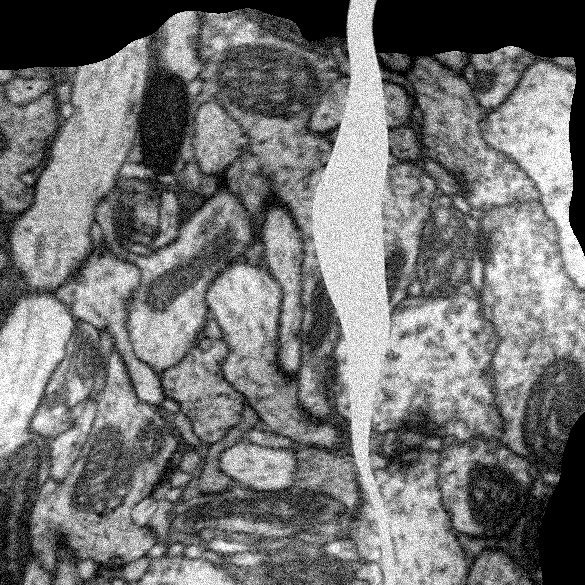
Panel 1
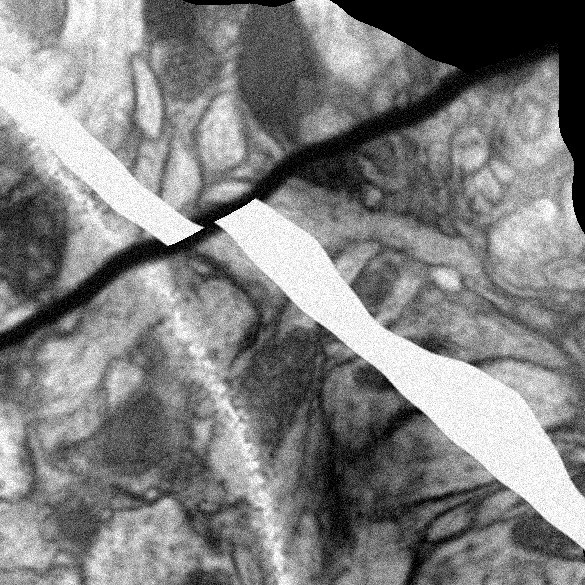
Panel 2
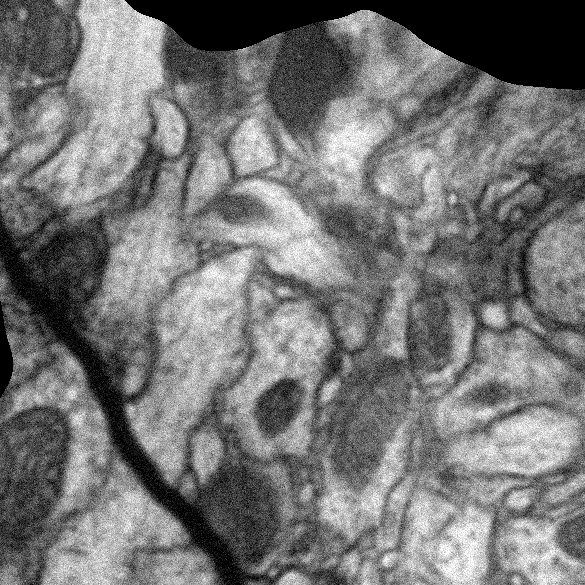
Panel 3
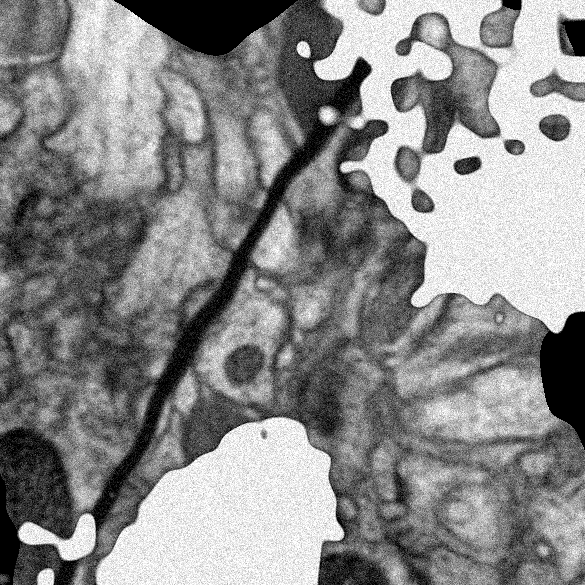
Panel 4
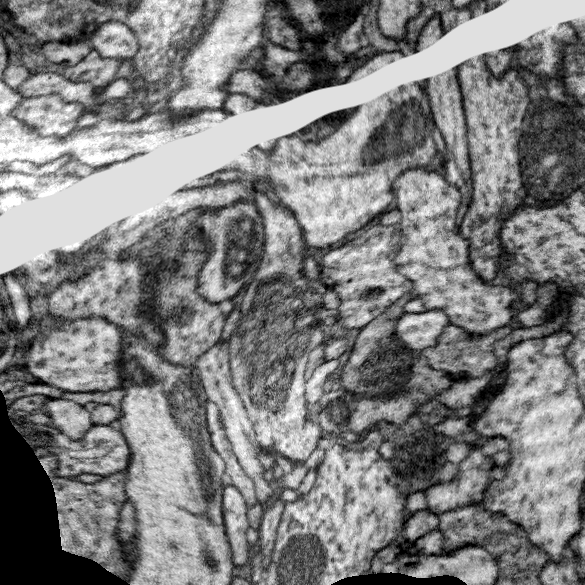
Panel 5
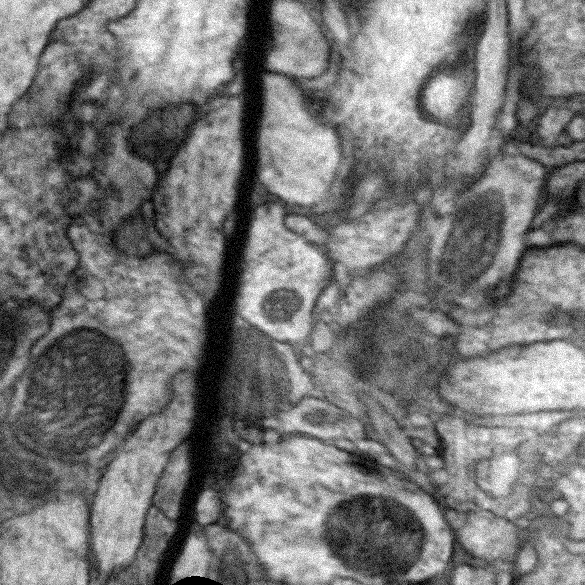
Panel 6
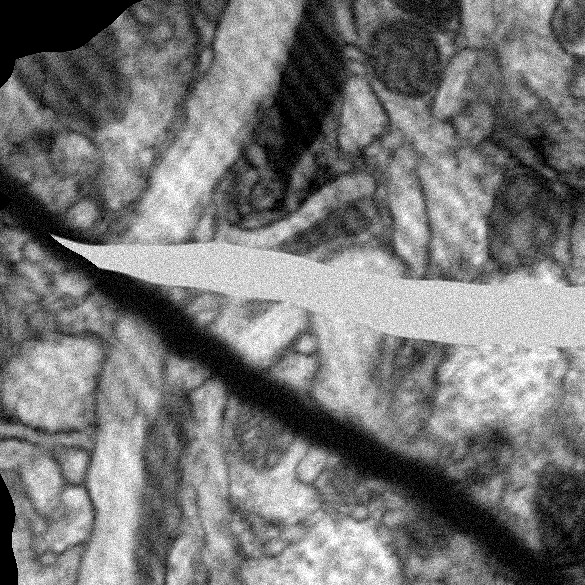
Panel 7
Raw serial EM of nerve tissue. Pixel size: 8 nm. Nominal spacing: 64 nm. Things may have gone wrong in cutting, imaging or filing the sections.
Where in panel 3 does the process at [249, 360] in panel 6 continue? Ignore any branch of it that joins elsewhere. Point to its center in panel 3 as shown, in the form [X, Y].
[243, 516]

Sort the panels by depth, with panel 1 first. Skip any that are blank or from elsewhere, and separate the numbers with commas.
1, 7, 5, 2, 3, 4, 6

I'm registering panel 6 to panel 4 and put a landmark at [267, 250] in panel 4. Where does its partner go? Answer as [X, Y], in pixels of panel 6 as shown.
[297, 181]

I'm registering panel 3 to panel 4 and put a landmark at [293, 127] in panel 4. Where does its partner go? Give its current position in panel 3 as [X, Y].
[276, 124]

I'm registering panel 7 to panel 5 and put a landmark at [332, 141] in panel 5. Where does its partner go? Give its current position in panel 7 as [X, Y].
[269, 227]

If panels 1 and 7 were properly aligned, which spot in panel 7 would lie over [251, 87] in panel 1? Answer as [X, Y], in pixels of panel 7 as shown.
[393, 61]

